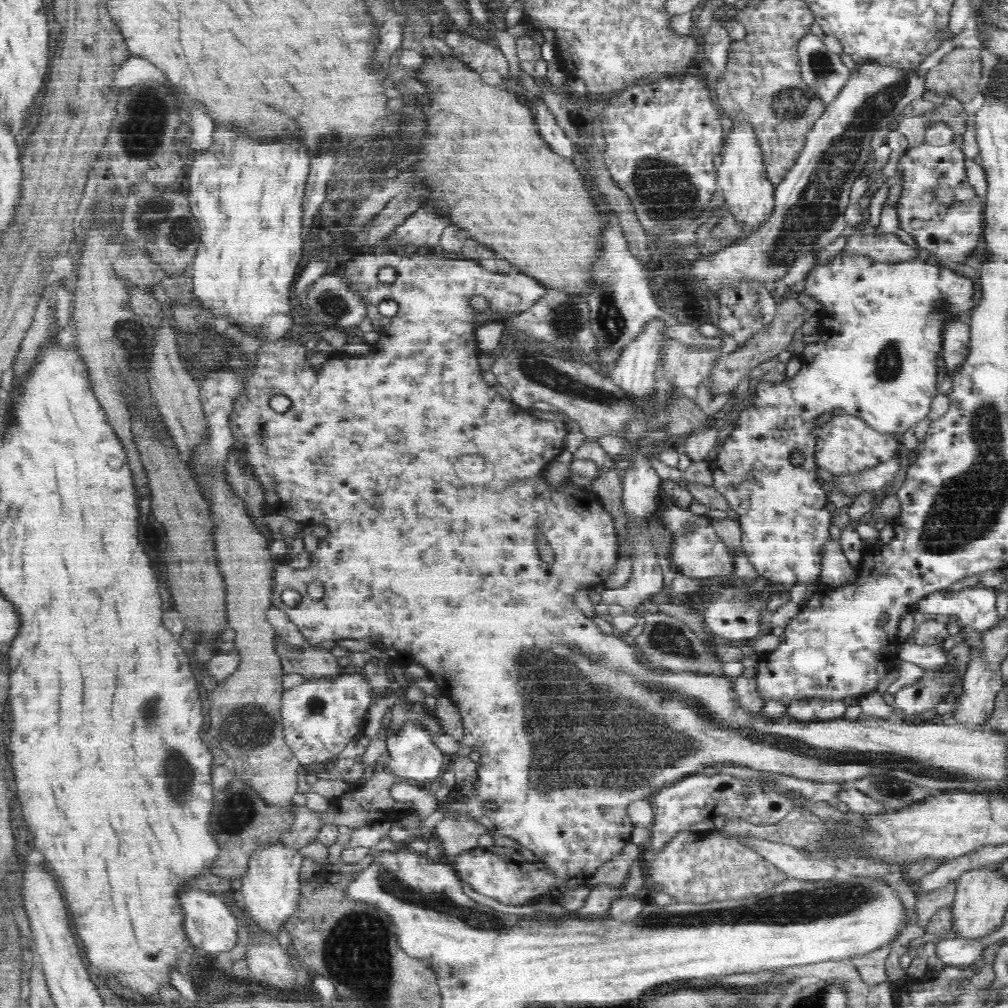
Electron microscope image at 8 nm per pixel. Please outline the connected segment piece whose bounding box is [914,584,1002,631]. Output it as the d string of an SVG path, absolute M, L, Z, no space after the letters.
M980 584L972 587L967 587L962 590L940 589L931 592L929 595L919 598L914 606L916 610L926 613L948 613L952 616L957 616L964 623L976 629L990 630L996 624L996 600L998 600L998 593L1002 589L996 588L982 588Z

